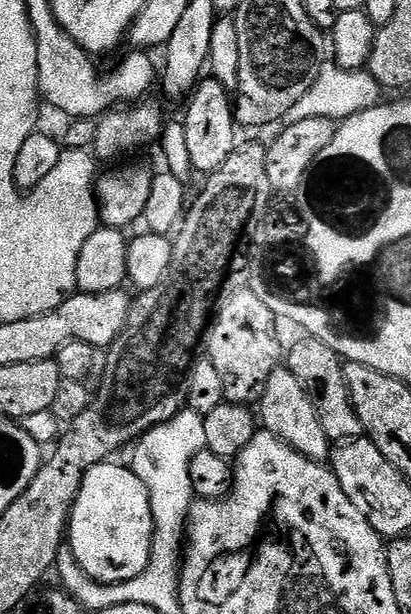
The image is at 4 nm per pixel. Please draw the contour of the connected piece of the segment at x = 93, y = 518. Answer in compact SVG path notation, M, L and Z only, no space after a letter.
M107 461L88 469L84 481L78 490L74 506L70 508L68 524L68 546L74 560L88 573L90 579L97 583L123 583L132 581L132 577L140 577L144 569L148 569L150 546L154 540L154 522L148 489L140 477L129 466Z

